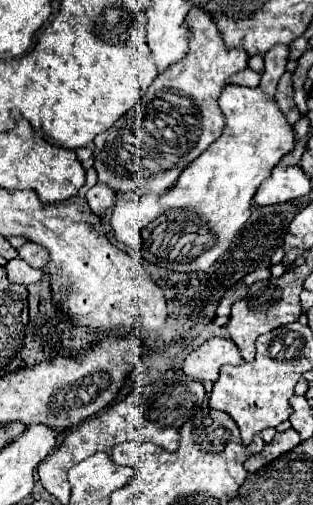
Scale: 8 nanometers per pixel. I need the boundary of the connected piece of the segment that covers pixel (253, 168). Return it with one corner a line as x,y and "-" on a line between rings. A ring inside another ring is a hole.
228,84
220,96
220,108
226,116
226,128
222,136
206,150
186,172
182,172
180,180
162,196
156,194
124,194
118,196
112,214
112,228
122,244
142,250
140,230
156,220
160,214
172,210
194,210
198,216
198,224
182,224
176,238
166,238
174,244
164,244
158,248
156,266
174,270
174,272
192,272
192,270
208,270
218,256
222,256
232,244
234,236
250,218
252,198
258,186
270,176
272,168
292,152
294,148
294,126
288,124
280,106
272,96
266,96
258,86
244,88
236,84
-
126,226
126,232
124,232
-
194,256
194,258
192,258

